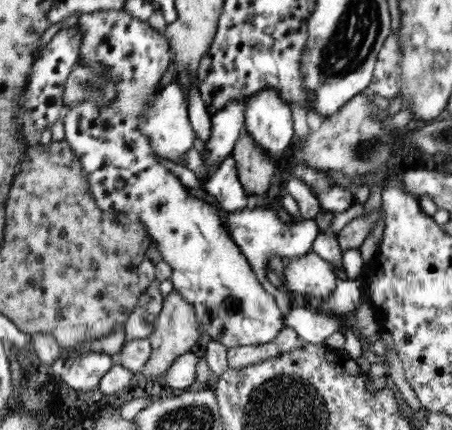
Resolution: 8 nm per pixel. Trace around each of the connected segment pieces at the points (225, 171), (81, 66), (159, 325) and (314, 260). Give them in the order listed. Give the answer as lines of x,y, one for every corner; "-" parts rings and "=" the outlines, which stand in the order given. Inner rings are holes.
232,155
211,177
210,181
202,184
202,190
215,196
227,214
238,214
238,212
249,209
257,210
256,207
250,208
250,195
246,193
244,185
238,179
236,163
=
76,61
61,90
64,112
85,103
92,103
98,111
110,107
119,98
116,84
118,75
110,65
=
172,289
164,297
162,310
158,314
158,318
154,324
154,332
149,338
152,347
152,356
150,356
148,364
140,370
140,373
143,373
152,381
156,380
157,375
164,375
174,360
182,356
182,354
188,353
189,349
194,344
197,344
201,337
205,336
197,321
194,305
186,300
184,295
180,295
178,289
=
315,251
286,261
286,289
293,296
296,292
328,302
336,290
331,264

